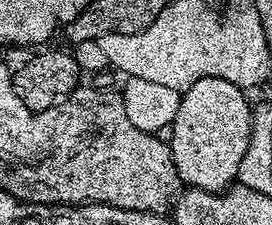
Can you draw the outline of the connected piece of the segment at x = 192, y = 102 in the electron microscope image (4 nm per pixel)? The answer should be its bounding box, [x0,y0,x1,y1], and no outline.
[167,77,253,193]

